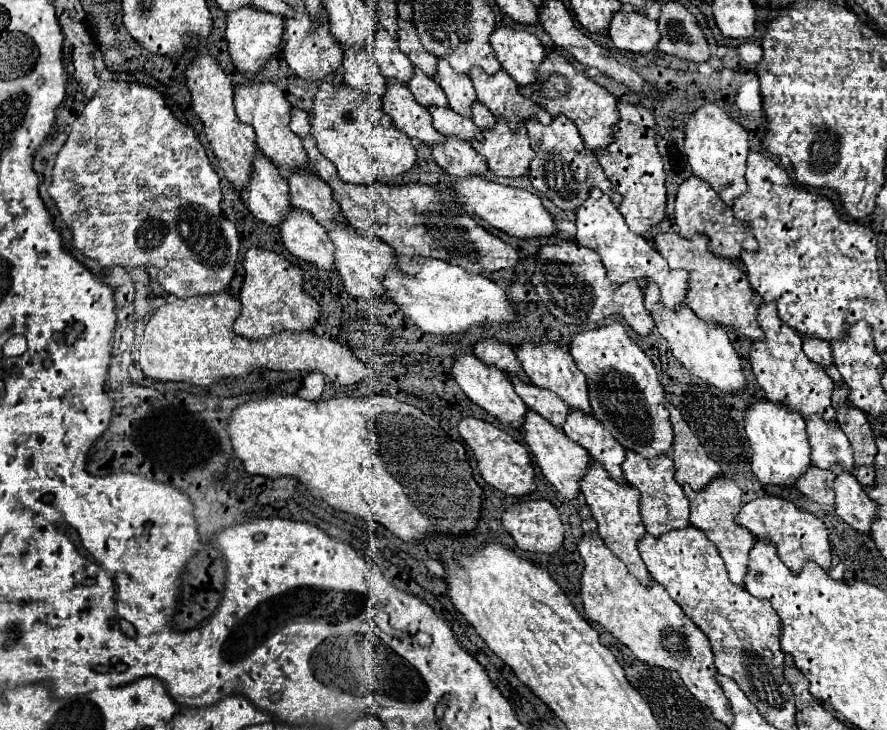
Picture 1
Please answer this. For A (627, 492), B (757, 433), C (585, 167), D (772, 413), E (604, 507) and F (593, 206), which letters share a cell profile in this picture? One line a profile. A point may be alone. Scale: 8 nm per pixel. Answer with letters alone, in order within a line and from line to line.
A E
B D
C
F

